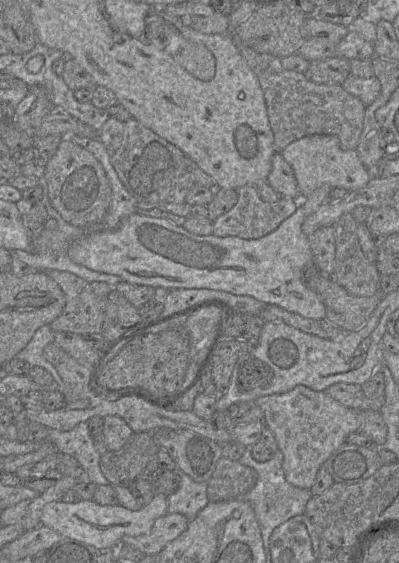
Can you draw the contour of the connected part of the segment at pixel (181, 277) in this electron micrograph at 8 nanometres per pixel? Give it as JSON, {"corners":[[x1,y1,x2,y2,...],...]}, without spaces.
{"corners":[[323,185,311,195,300,200,295,213,285,219,276,230,259,239,242,239,236,236,219,237,214,234,197,235,183,226,156,217,131,214,111,230,88,232,74,241,69,249,69,258,93,271,117,275,125,282,165,289,206,288,225,291,234,295,251,296,267,304,274,304,305,318,324,319,326,308,319,296,304,282,306,269,315,266,308,237,302,231,305,219,315,212,332,191,329,185]]}

